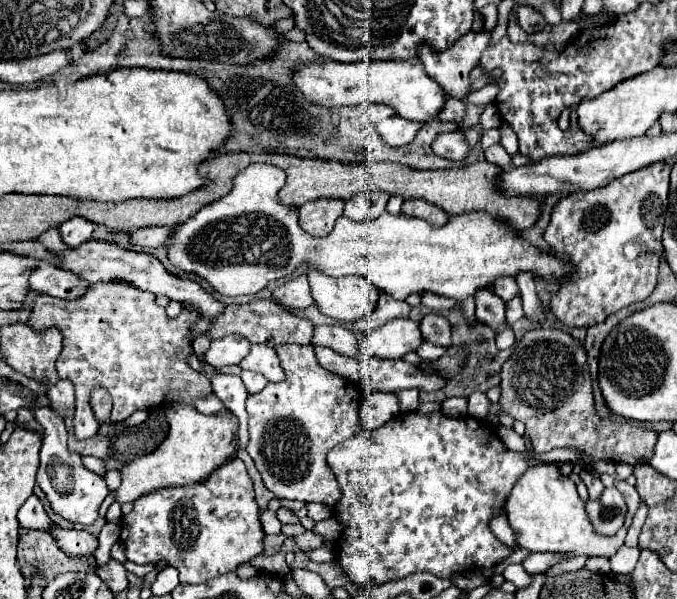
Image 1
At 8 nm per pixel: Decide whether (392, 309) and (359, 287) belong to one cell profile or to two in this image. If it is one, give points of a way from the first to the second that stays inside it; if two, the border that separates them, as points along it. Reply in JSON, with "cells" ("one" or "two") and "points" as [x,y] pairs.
{"cells":"two","points":[[355,324],[356,321],[359,321],[361,318],[364,318],[365,316],[368,316],[377,307],[380,298],[380,293]]}

